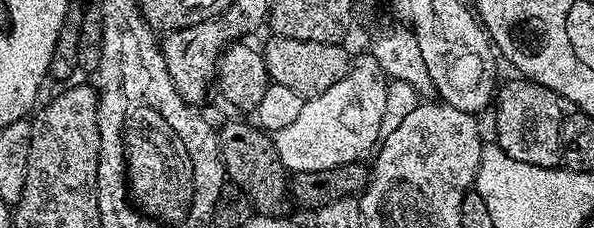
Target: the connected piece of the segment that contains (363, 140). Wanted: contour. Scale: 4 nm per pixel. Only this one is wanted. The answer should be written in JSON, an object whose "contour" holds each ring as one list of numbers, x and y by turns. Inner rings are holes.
{"contour":[[367,60,358,66,356,63,343,80,331,84,319,97,306,98,299,117,287,124,287,128,276,130,271,138,286,171,319,172,364,159,364,154,372,151,381,138,380,122,387,105,387,92,382,70,375,61]]}

